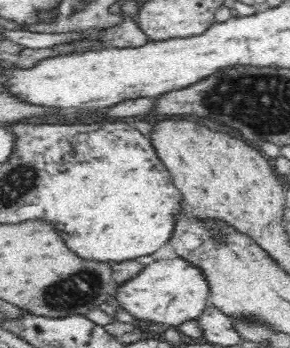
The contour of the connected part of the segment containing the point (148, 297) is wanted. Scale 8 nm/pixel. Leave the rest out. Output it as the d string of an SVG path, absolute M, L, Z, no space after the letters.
M185 257L159 259L147 265L137 276L117 286L113 295L117 304L131 316L177 328L183 322L196 320L210 306L211 288L203 272Z

